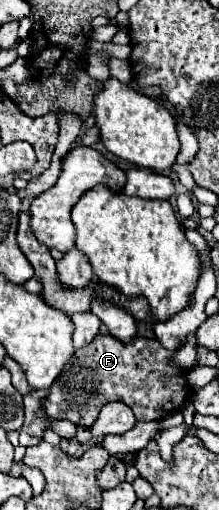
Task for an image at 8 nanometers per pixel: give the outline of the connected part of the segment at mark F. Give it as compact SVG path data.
M96 335L94 341L82 349L76 349L72 359L66 363L62 373L56 377L56 381L50 387L50 393L44 401L44 411L52 419L66 419L80 427L90 427L100 409L110 401L122 401L126 403L138 421L160 421L172 411L178 411L182 401L186 401L192 393L192 389L186 383L188 371L182 373L182 369L174 363L174 351L168 351L160 345L160 341L154 339L140 339L138 335L130 339L128 343L112 337L112 335Z

